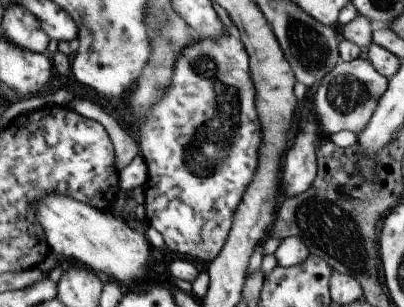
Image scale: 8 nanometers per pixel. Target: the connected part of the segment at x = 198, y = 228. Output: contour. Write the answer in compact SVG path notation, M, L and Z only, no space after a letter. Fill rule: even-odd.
M237 34L221 38L220 40L197 39L197 43L187 48L180 60L177 61L177 69L166 95L157 103L151 112L151 116L140 124L139 146L141 154L146 160L149 169L149 179L144 185L146 200L147 225L154 227L163 237L164 243L173 251L182 255L190 255L200 261L213 262L221 255L225 247L238 205L241 204L242 196L245 196L246 188L253 182L258 169L260 149L263 142L261 118L257 110L257 89L251 72L251 59L244 42Z

